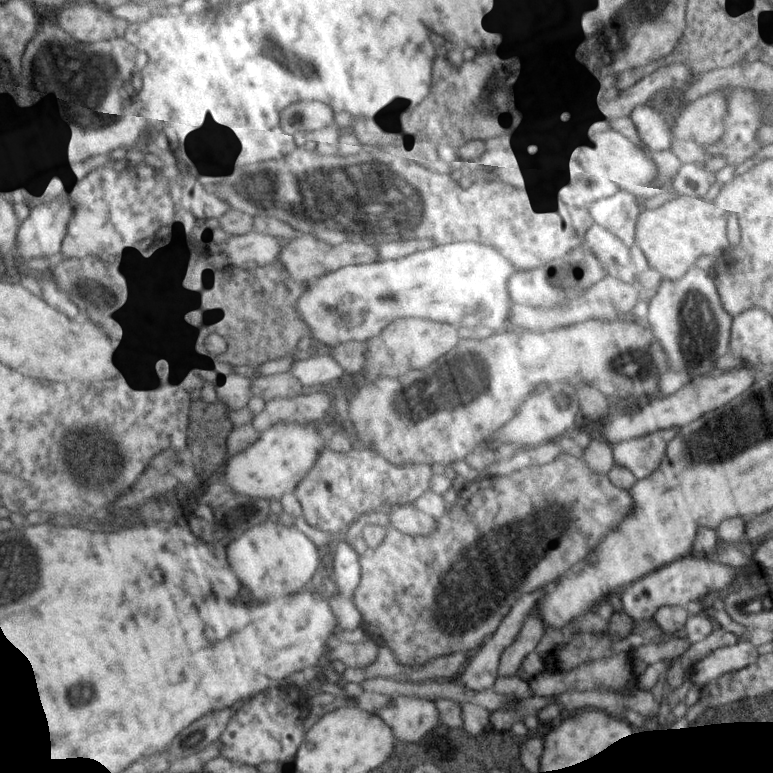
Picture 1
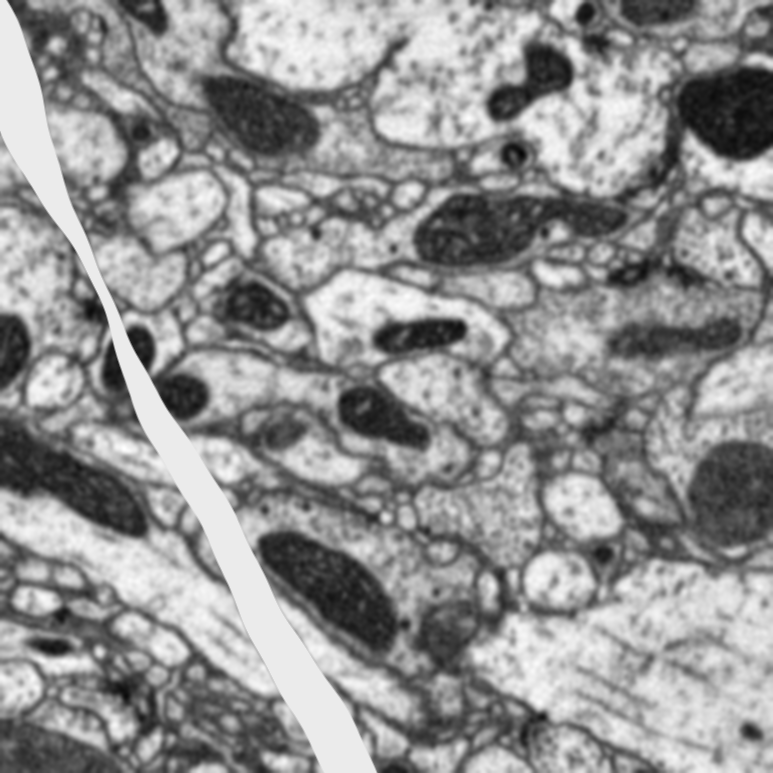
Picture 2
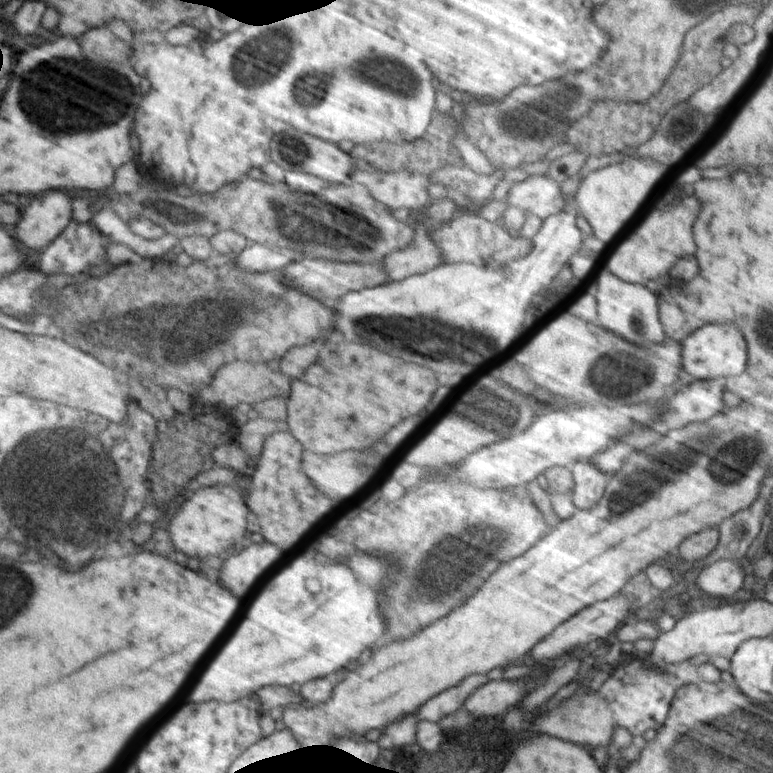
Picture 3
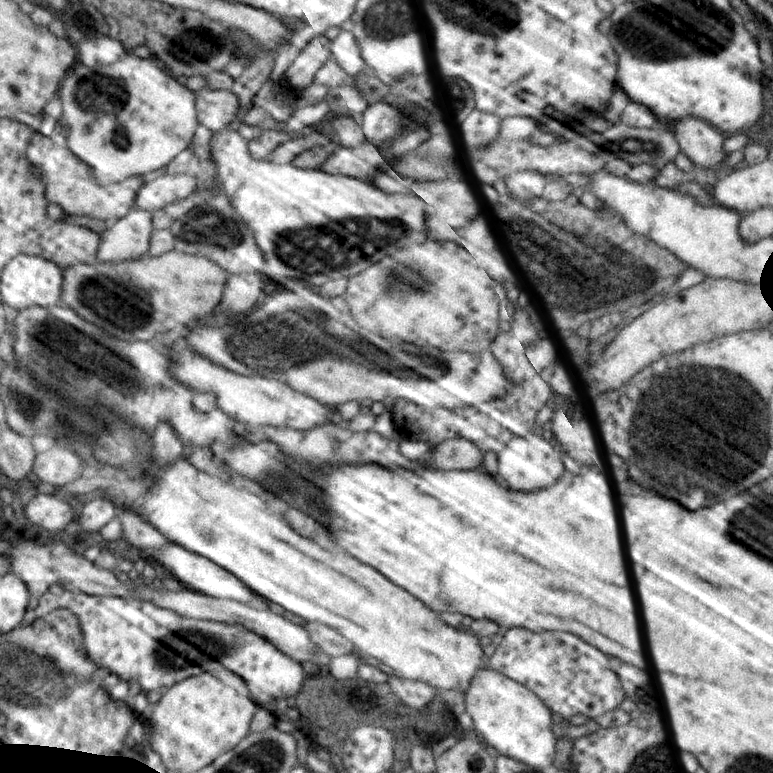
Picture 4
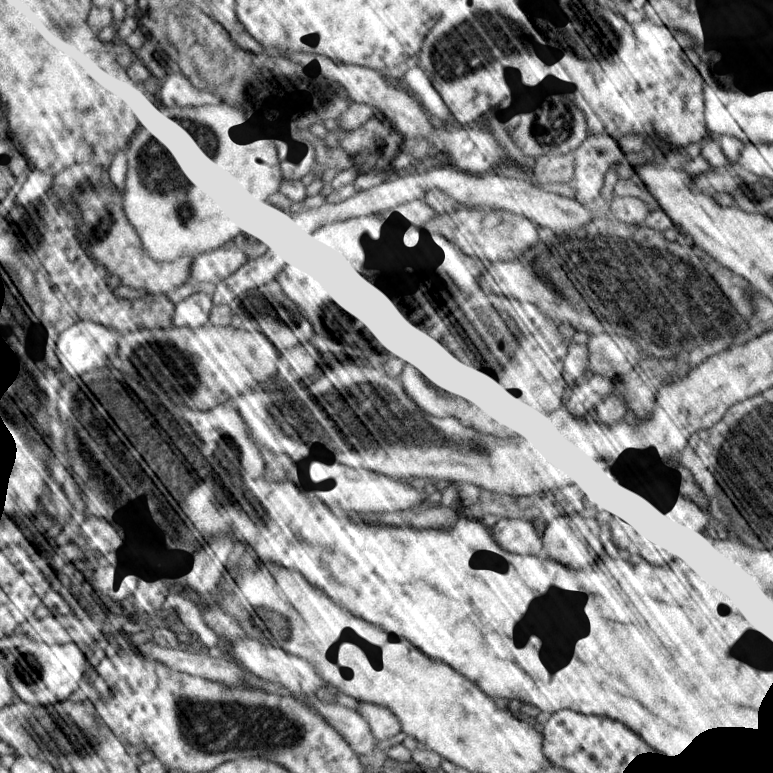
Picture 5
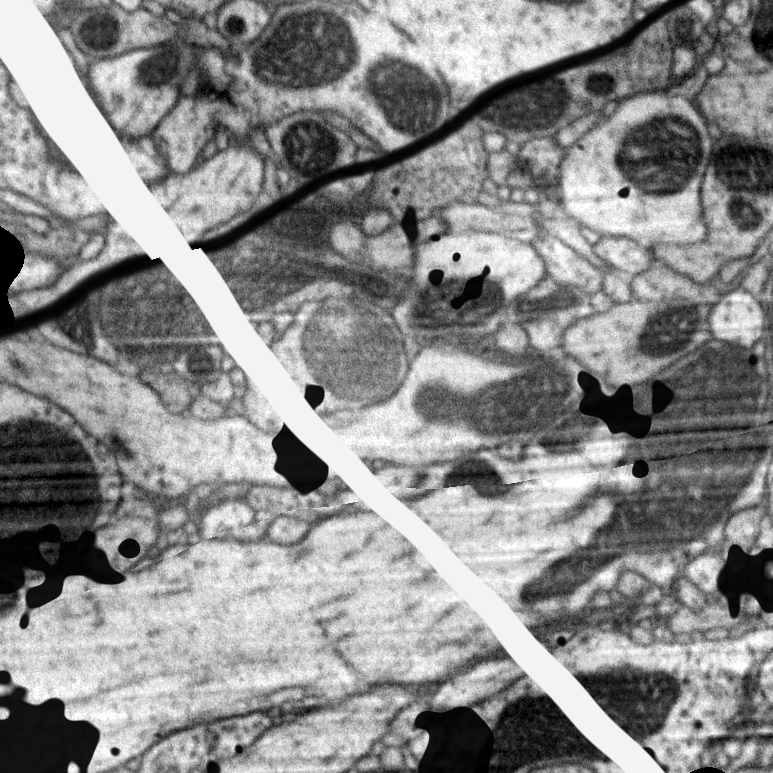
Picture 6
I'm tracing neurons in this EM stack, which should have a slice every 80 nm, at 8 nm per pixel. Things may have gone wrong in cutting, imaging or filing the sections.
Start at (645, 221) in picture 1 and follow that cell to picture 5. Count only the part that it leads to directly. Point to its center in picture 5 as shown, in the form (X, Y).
(104, 231)

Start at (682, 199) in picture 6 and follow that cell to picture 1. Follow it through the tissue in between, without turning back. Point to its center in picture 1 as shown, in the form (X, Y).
(610, 161)

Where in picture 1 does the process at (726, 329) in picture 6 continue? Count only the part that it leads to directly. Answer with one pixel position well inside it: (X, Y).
(754, 338)

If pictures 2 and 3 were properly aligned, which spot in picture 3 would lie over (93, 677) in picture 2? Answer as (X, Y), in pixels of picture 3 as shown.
(676, 654)

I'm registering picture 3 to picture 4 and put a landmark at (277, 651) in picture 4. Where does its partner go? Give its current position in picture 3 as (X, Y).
(485, 721)

